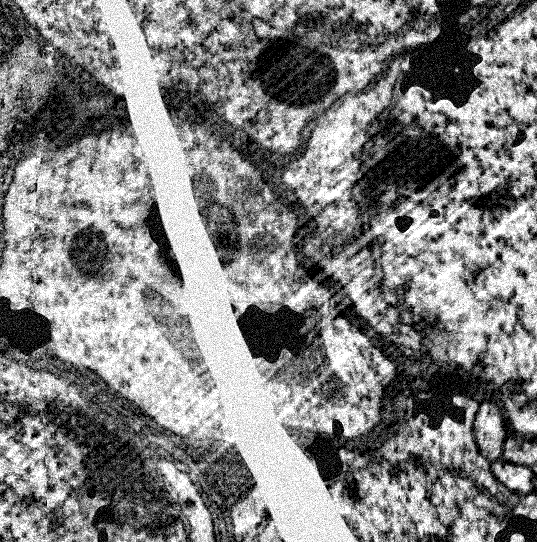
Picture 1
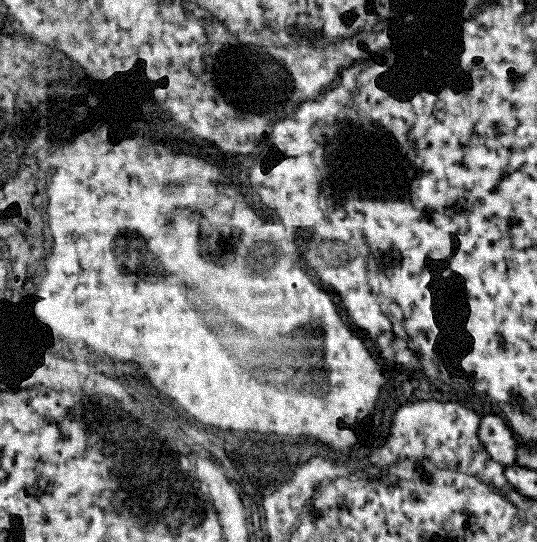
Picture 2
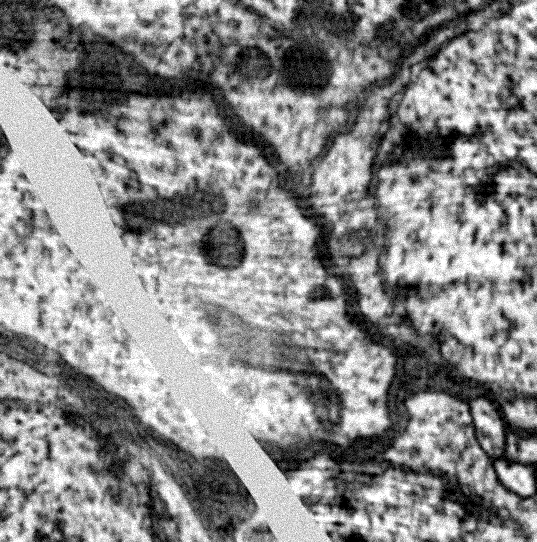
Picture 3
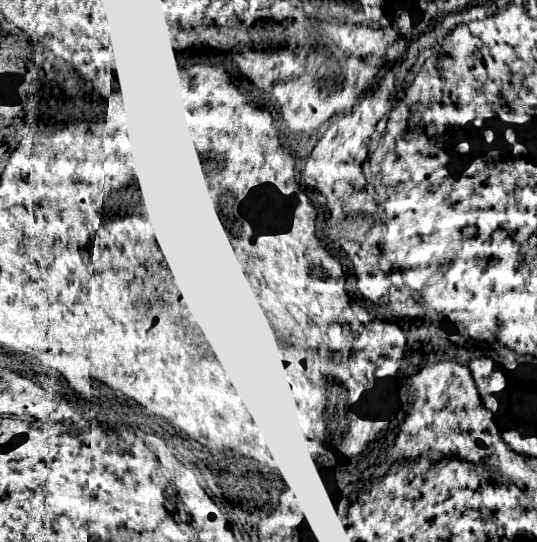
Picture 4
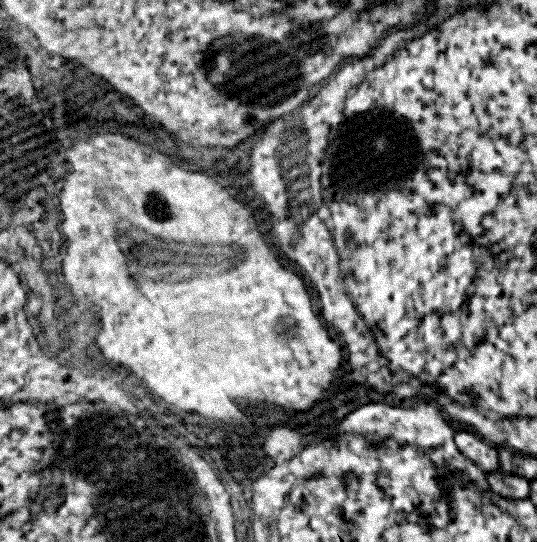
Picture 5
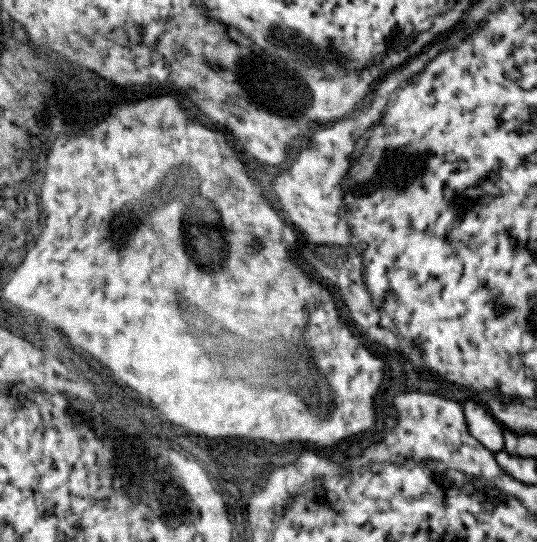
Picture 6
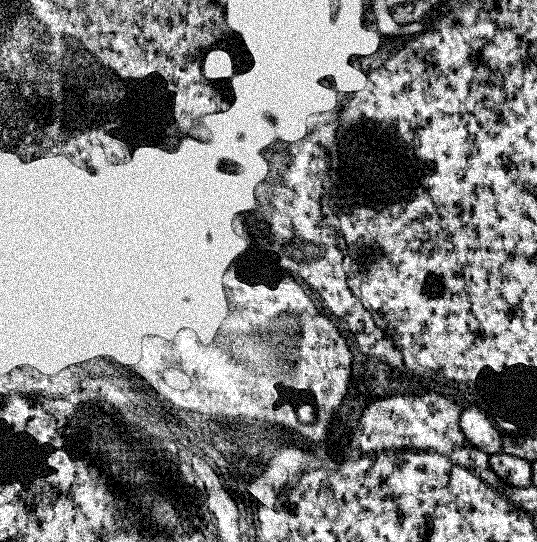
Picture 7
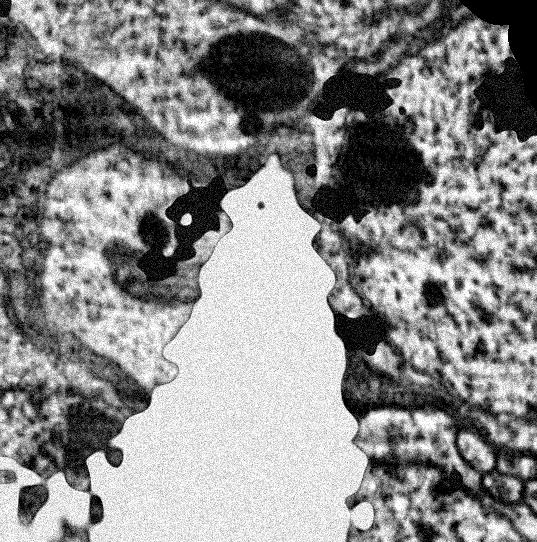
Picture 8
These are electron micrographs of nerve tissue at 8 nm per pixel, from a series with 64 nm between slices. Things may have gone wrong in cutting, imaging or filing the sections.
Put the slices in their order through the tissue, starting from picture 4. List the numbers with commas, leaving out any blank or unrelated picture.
4, 3, 6, 1, 2, 7, 8, 5

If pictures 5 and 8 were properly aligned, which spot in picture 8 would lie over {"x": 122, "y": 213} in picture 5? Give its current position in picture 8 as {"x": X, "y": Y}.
{"x": 119, "y": 240}

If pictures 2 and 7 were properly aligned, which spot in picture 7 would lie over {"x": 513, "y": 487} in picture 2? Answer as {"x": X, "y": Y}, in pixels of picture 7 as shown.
{"x": 497, "y": 475}

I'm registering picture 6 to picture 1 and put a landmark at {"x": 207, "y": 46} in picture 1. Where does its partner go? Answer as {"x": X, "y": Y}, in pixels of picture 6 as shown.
{"x": 172, "y": 42}

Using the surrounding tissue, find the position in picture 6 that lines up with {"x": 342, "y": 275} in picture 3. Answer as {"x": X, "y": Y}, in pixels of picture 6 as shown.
{"x": 333, "y": 281}

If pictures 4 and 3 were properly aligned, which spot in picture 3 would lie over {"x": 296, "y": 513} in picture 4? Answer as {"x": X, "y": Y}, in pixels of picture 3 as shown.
{"x": 310, "y": 494}

